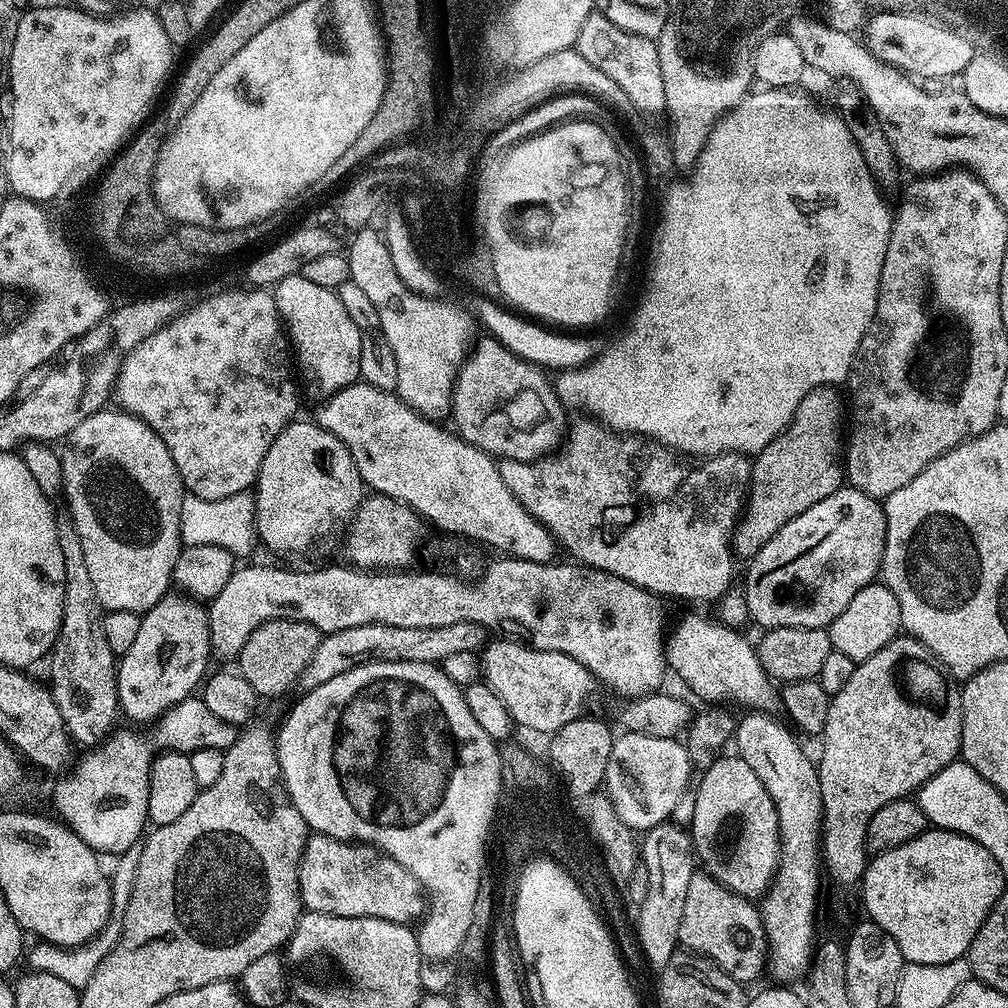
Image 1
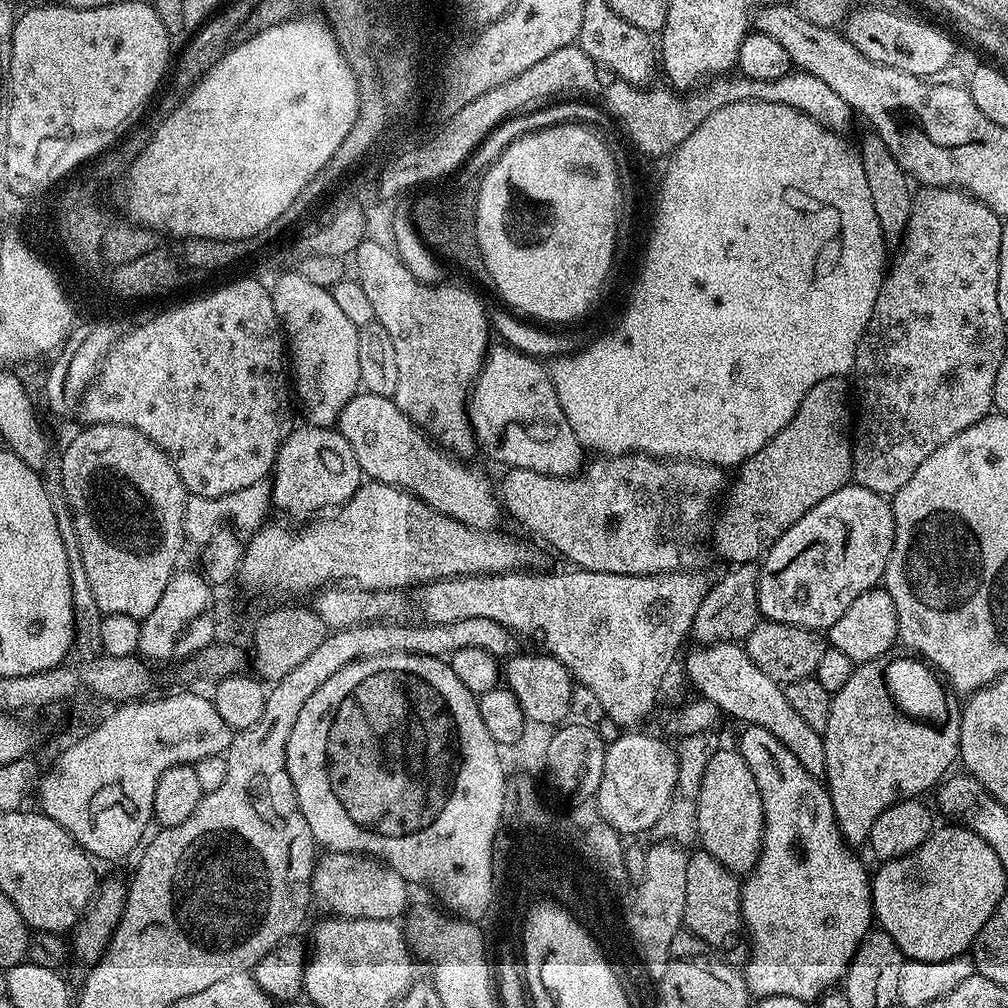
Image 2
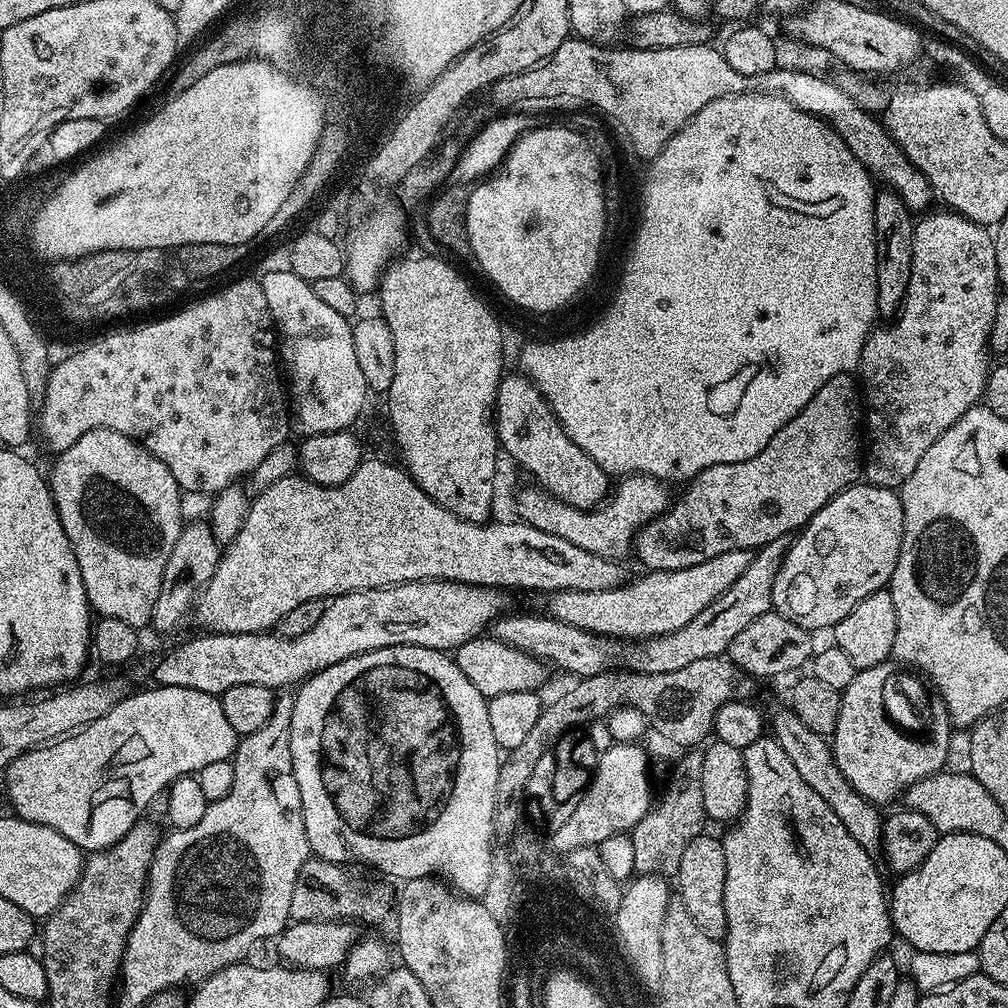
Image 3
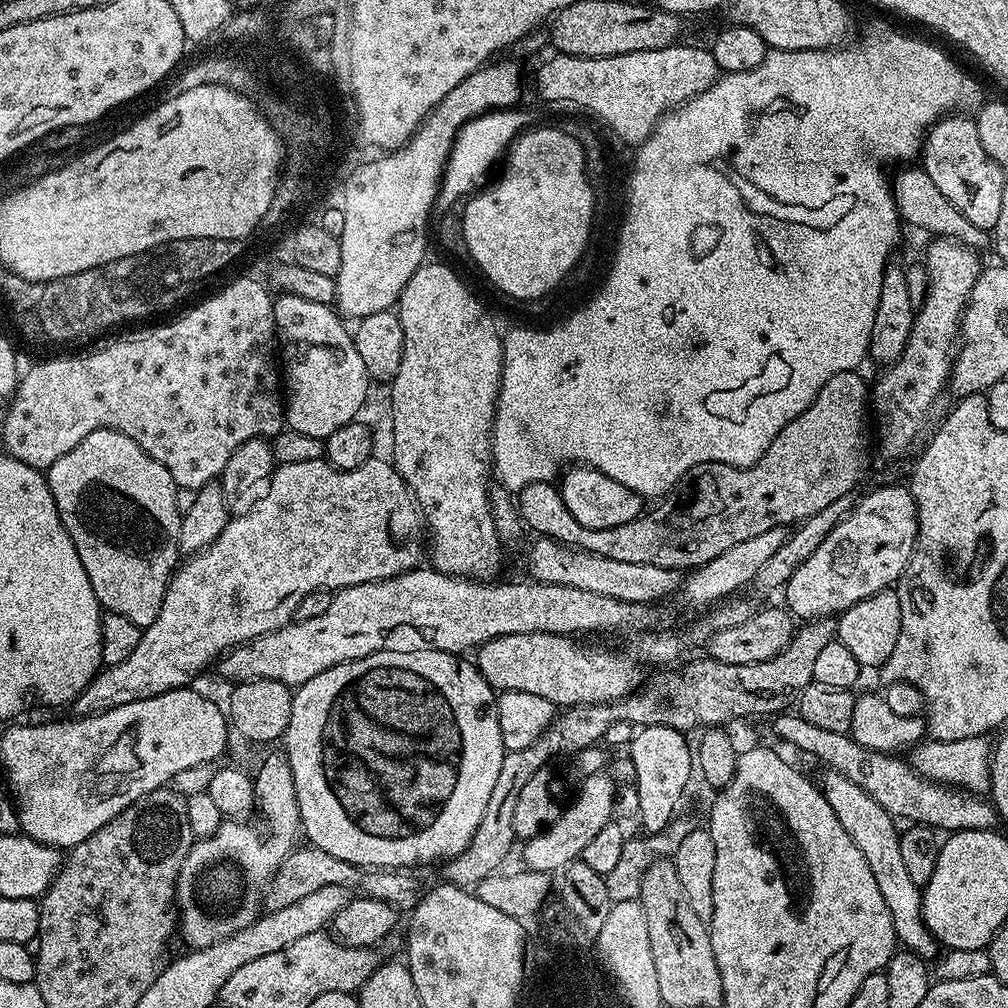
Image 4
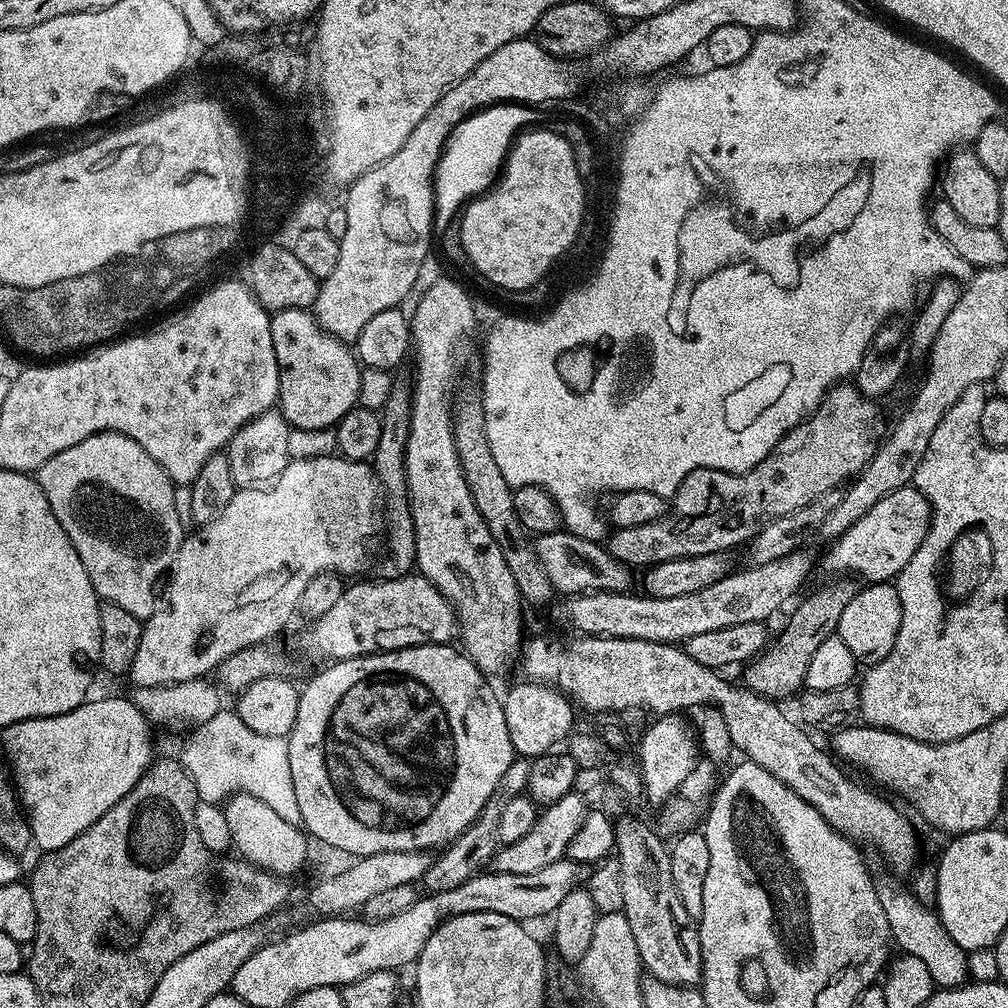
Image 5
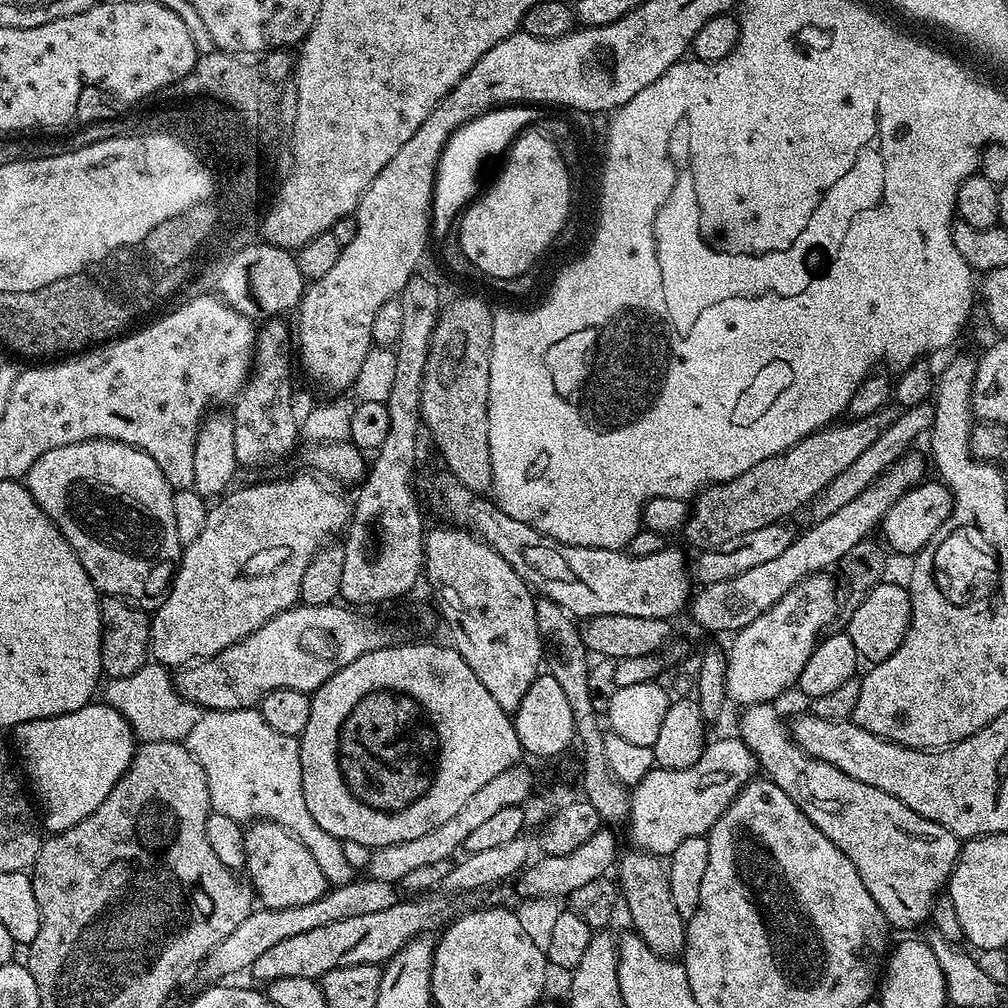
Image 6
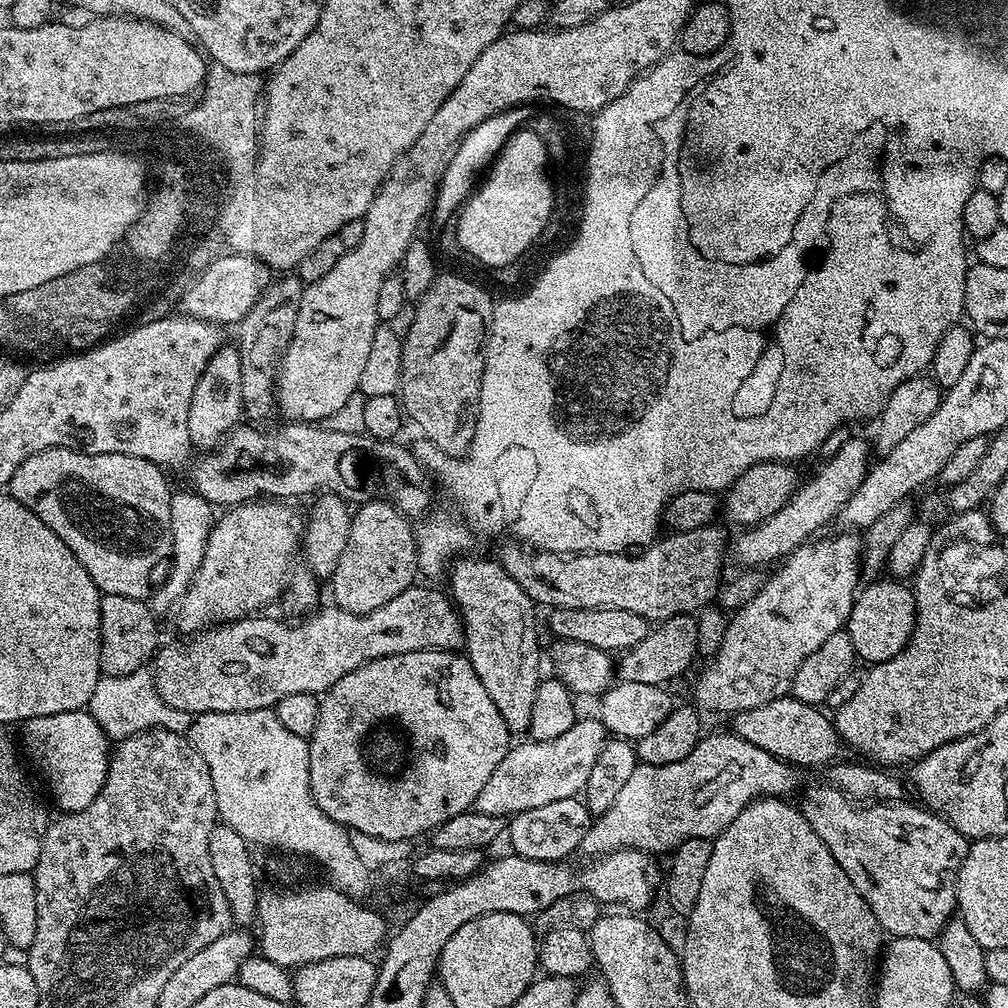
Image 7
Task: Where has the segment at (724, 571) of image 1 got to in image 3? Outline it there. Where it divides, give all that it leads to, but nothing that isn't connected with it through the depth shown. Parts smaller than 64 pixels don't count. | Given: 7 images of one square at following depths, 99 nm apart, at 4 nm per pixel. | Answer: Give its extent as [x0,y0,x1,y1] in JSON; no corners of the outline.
[516,474,670,562]

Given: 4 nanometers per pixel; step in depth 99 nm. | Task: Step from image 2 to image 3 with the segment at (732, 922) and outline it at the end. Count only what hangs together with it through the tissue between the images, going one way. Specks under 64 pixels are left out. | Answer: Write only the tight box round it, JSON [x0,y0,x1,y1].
[674,834,726,941]

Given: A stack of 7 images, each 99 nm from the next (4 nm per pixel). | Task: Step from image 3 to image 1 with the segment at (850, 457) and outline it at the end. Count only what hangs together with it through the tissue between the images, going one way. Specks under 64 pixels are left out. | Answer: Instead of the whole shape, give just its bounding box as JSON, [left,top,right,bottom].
[732,386,846,558]

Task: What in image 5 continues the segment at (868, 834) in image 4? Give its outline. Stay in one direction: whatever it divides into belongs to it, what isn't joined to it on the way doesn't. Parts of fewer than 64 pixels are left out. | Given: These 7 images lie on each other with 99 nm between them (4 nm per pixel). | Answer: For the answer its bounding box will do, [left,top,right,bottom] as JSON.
[876,880,969,989]

